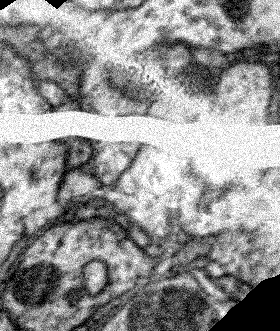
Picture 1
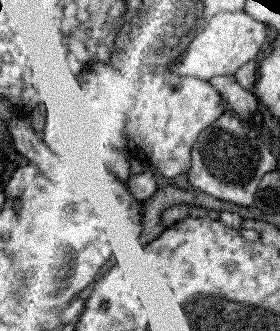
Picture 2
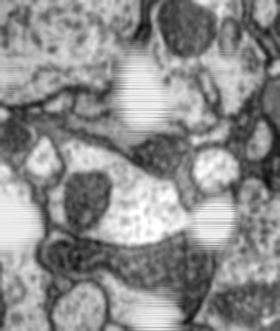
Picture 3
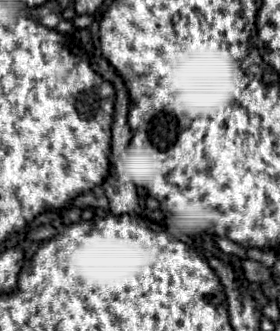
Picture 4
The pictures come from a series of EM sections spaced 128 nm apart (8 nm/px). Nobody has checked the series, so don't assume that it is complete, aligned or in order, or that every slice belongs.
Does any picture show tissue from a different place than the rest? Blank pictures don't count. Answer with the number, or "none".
4

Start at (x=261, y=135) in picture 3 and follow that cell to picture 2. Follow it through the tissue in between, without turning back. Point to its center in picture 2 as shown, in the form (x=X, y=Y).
(x=25, y=139)

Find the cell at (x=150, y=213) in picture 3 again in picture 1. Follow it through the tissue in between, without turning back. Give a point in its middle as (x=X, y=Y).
(x=161, y=181)

